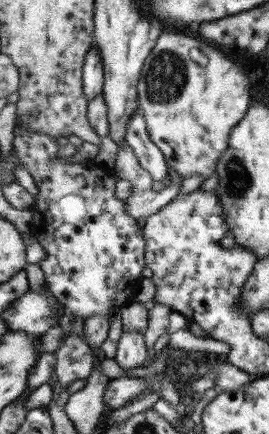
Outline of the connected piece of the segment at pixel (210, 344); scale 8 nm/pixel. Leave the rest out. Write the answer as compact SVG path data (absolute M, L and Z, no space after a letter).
M187 327L179 329L171 334L165 342L168 349L179 350L181 352L212 352L220 356L225 356L231 350L231 345L222 339L208 339L194 336Z

